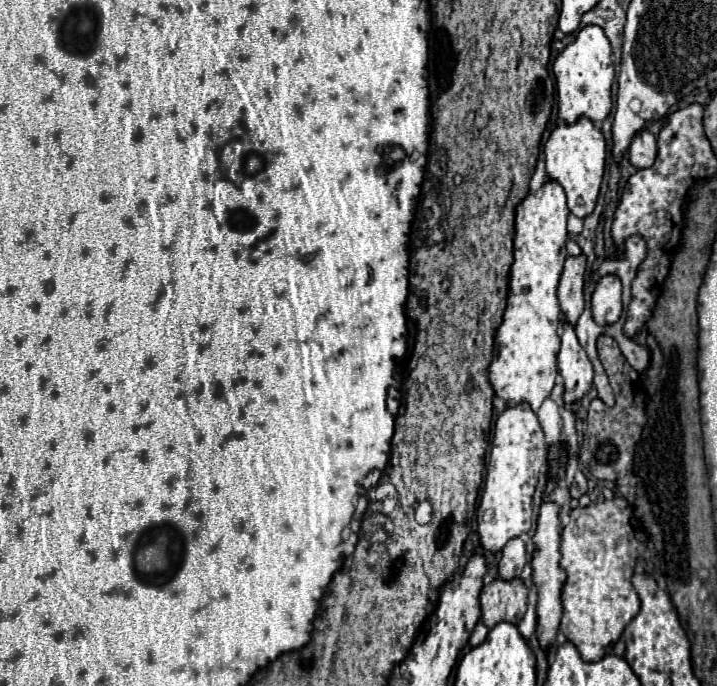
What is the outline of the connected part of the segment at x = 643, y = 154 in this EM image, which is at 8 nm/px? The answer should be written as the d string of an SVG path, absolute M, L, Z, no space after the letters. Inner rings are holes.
M641 131L635 135L631 147L629 147L629 161L637 169L645 169L655 163L657 157L657 139L651 131Z

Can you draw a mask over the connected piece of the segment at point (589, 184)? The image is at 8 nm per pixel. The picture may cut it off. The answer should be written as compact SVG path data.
M581 117L571 125L559 125L553 129L549 141L543 147L545 153L545 173L547 179L557 181L569 195L569 209L579 219L585 219L593 213L605 165L605 137L603 133L587 119Z

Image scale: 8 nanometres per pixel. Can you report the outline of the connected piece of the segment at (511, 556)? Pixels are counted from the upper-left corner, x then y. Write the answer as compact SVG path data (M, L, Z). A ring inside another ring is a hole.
M517 537L511 539L503 551L501 551L501 561L499 561L499 577L503 581L511 581L521 577L523 567L527 565L527 555L525 555L525 543Z

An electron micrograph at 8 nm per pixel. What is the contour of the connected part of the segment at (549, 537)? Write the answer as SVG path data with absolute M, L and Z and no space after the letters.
M543 503L537 519L537 531L535 531L535 553L533 553L533 579L539 585L539 601L537 601L537 637L543 649L549 649L549 645L555 641L559 621L561 621L561 587L565 583L565 571L559 567L559 517L555 503Z

